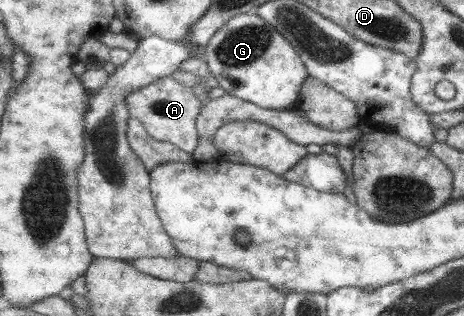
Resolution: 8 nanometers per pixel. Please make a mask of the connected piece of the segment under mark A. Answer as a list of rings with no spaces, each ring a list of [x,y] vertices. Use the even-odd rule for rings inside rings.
[[[172,76],[164,77],[136,93],[130,93],[125,98],[128,114],[136,119],[148,132],[150,137],[158,141],[173,143],[186,153],[193,153],[199,144],[199,135],[196,131],[196,118],[200,114],[203,102],[192,93],[192,88],[175,81]]]

